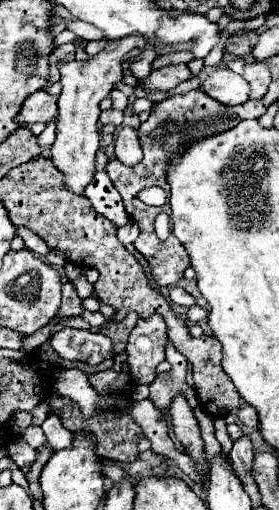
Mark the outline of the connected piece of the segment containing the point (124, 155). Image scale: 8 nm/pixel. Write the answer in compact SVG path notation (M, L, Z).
M130 126L120 128L114 140L114 148L116 148L116 158L126 166L136 166L142 160L142 146L136 128Z

